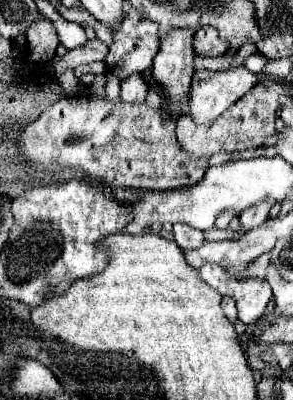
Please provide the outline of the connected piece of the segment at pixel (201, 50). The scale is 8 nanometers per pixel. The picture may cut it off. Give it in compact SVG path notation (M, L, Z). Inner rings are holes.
M205 26L195 34L195 52L199 56L223 56L225 54L225 40L219 38L219 34L211 28Z

